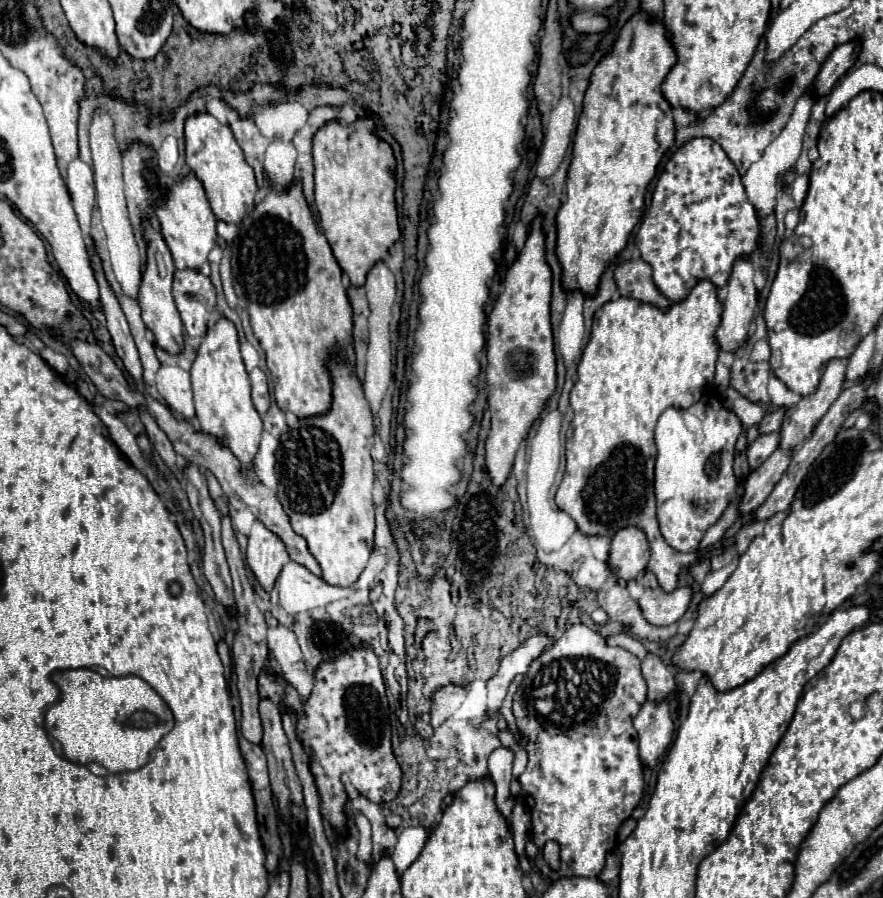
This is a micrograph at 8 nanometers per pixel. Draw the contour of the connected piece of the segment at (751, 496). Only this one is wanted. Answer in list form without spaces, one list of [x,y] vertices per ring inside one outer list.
[[[778,447],[756,471],[752,471],[746,479],[746,493],[740,503],[740,515],[754,513],[766,497],[772,493],[774,485],[780,481],[780,477],[786,473],[794,451]]]

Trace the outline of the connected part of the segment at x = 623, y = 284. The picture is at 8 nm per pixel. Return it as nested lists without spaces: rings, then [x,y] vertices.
[[[642,259],[620,263],[614,269],[614,281],[618,285],[620,295],[624,297],[632,297],[658,307],[670,305],[670,301],[664,295],[660,295],[652,281],[652,267]]]

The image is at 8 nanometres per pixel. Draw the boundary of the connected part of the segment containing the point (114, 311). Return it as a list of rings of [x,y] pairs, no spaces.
[[[90,243],[90,249],[92,249],[92,255],[90,255],[92,269],[94,269],[94,275],[96,275],[96,281],[100,287],[100,305],[102,305],[102,311],[106,315],[106,325],[108,325],[108,331],[112,335],[116,353],[124,361],[128,373],[136,379],[136,383],[142,383],[142,365],[138,359],[138,351],[136,351],[128,321],[120,309],[120,303],[118,303],[110,283],[106,281],[106,275],[102,271],[102,261],[100,261],[98,253],[94,251],[94,243]]]

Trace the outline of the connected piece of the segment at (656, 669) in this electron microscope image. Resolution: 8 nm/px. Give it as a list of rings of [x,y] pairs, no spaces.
[[[646,653],[646,657],[642,659],[640,671],[648,685],[648,699],[662,701],[662,699],[674,695],[674,689],[676,689],[674,675],[670,673],[670,669],[662,663],[662,659],[658,655]]]

